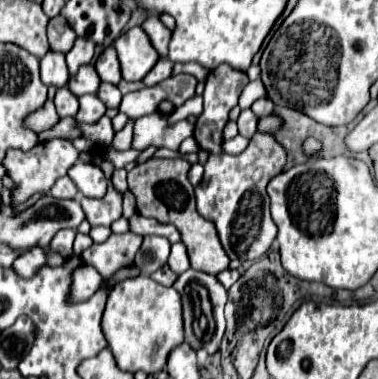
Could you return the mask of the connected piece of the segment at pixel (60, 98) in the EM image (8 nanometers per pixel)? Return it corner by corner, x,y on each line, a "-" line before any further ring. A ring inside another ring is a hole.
59,87
55,93
55,107
59,117
75,117
79,109
79,101
71,91
67,91
67,87

